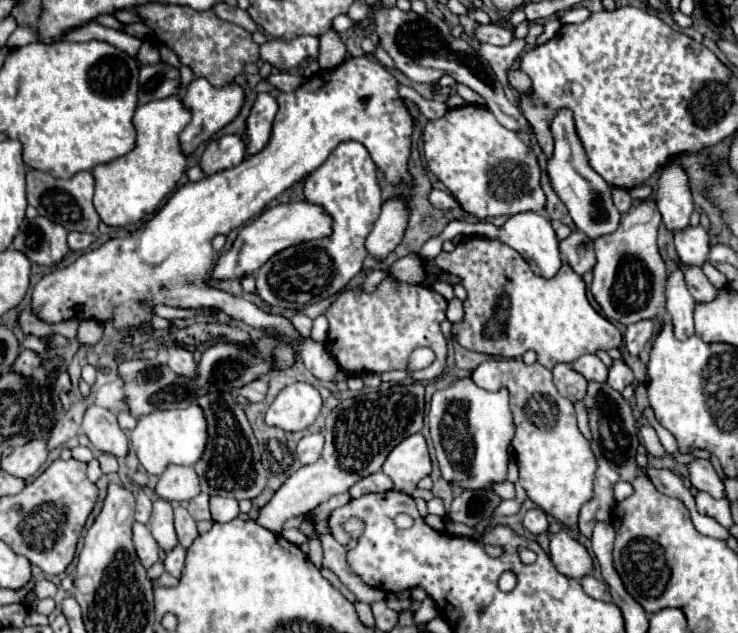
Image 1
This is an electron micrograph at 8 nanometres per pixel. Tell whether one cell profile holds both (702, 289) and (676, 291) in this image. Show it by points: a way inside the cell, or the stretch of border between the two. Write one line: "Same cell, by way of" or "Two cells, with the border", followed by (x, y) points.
Two cells, with the border (679, 268), (684, 271), (687, 287), (689, 288), (691, 295), (693, 295), (693, 297), (698, 301), (698, 303)

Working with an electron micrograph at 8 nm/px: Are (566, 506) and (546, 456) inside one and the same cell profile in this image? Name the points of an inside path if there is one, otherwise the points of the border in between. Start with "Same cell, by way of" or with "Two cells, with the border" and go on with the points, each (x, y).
Same cell, by way of (552, 482)

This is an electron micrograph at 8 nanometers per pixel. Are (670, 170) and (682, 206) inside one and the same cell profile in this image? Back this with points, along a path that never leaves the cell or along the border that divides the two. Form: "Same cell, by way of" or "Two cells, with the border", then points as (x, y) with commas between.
Same cell, by way of (671, 188)

